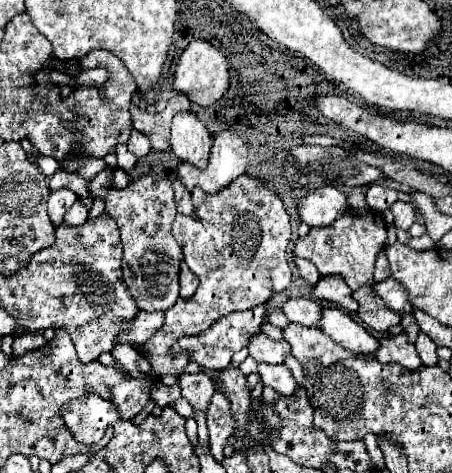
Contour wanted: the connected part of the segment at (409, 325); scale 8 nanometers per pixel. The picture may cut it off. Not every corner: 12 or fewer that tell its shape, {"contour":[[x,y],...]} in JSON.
{"contour":[[402,315],[400,325],[414,343],[420,327],[414,315]]}

